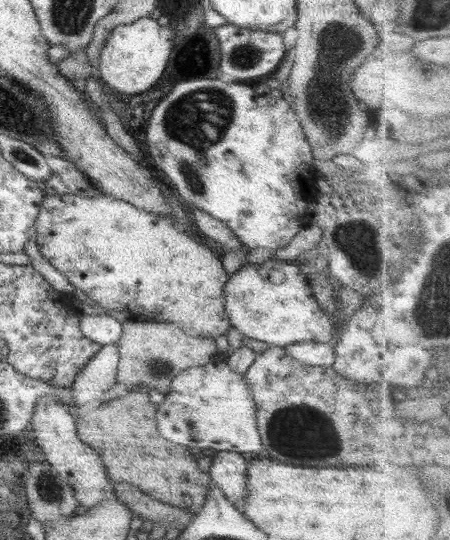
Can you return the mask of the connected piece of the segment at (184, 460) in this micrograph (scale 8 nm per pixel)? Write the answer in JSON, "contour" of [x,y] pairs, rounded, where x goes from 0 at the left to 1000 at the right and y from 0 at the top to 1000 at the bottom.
{"contour":[[[296,720],[284,724],[271,724],[271,728],[262,731],[262,735],[222,743],[204,752],[196,752],[189,756],[178,754],[178,757],[180,759],[176,761],[173,772],[164,776],[164,781],[169,783],[173,811],[198,828],[207,828],[207,833],[211,833],[211,837],[220,841],[220,846],[224,846],[227,850],[229,861],[236,865],[236,876],[240,878],[240,885],[244,887],[247,894],[251,894],[253,898],[260,898],[264,894],[289,894],[289,898],[293,898],[296,902],[307,902],[318,913],[336,919],[349,928],[376,935],[387,935],[389,939],[409,944],[427,946],[433,952],[444,946],[444,939],[451,935],[451,930],[456,928],[458,917],[462,915],[469,898],[467,878],[442,870],[438,863],[440,854],[433,854],[433,846],[429,846],[429,841],[422,837],[422,830],[418,830],[416,826],[384,820],[382,817],[367,813],[356,804],[356,798],[349,794],[347,789],[347,776],[340,776],[340,769],[344,769],[344,757],[349,757],[349,754],[344,754],[340,746],[331,746],[329,722]]]}

